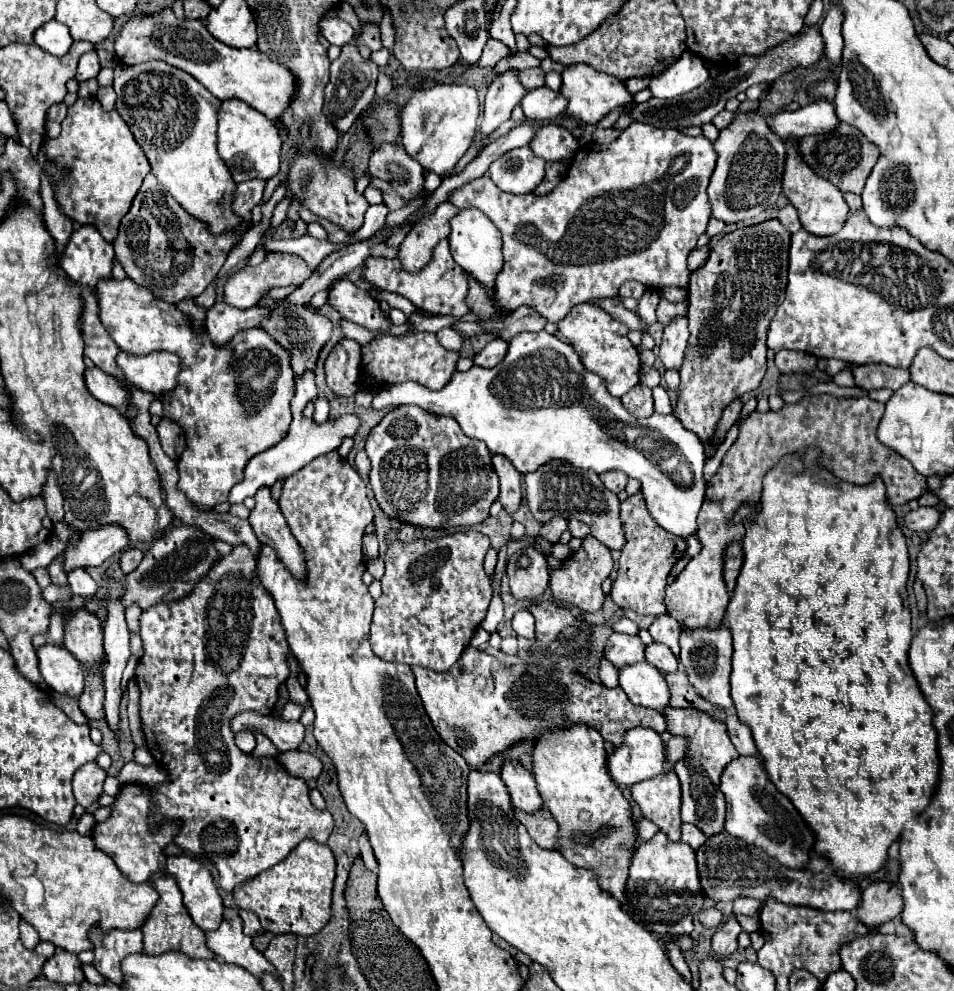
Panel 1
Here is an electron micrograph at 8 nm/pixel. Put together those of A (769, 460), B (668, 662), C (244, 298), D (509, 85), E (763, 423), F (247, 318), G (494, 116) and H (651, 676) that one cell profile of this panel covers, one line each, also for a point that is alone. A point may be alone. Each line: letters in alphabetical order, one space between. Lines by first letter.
A E
B
C
D G
F
H

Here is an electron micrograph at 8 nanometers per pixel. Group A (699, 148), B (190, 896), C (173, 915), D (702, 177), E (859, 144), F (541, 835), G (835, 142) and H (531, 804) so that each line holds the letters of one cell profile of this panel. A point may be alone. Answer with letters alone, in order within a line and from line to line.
A D
B
C
E G
F
H

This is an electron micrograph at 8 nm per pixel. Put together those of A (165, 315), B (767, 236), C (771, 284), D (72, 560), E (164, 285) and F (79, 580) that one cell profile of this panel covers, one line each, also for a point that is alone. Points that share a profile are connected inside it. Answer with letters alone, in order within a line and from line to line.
A
B C
D
E
F

